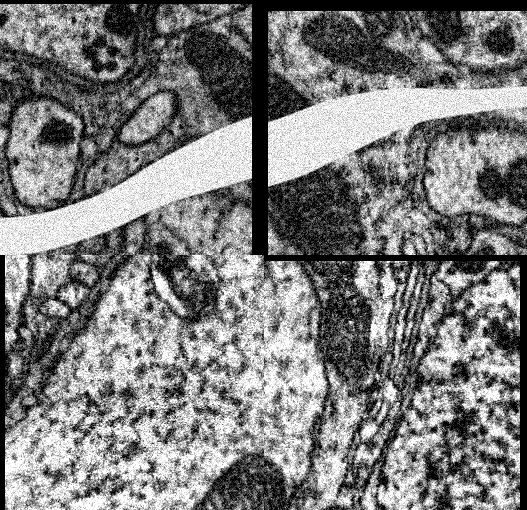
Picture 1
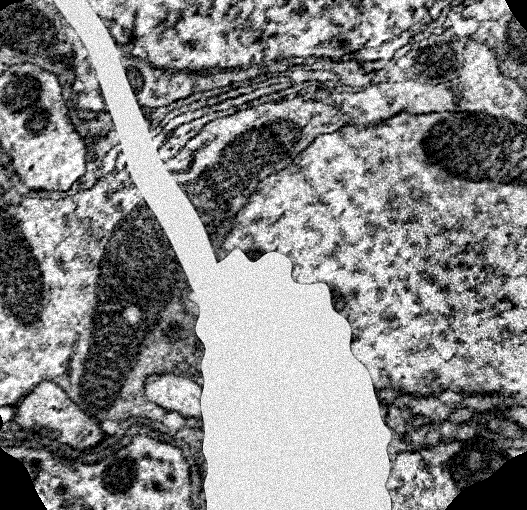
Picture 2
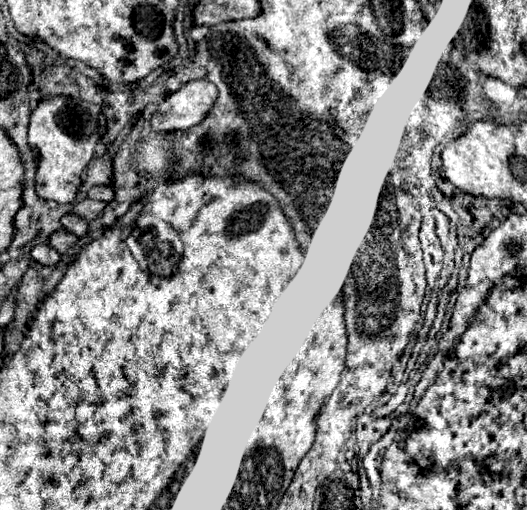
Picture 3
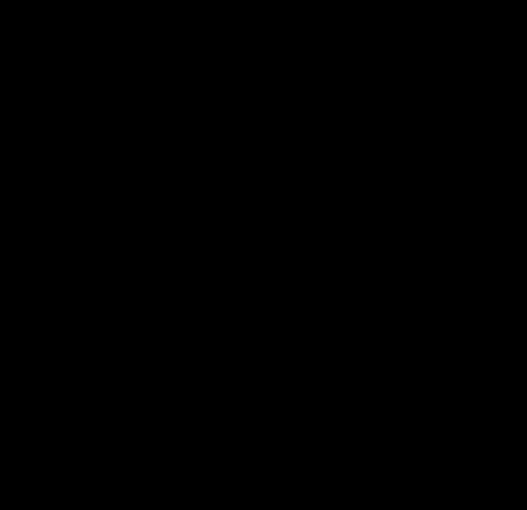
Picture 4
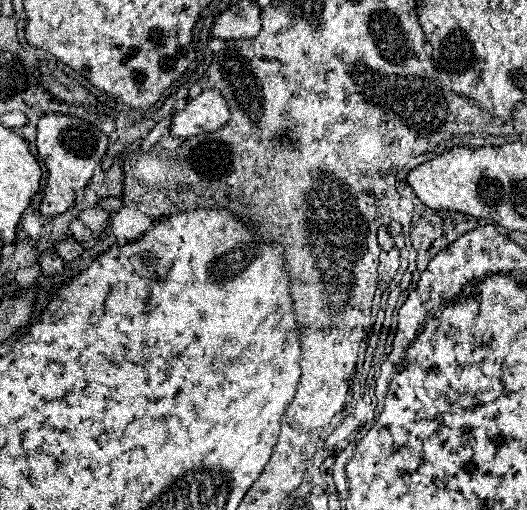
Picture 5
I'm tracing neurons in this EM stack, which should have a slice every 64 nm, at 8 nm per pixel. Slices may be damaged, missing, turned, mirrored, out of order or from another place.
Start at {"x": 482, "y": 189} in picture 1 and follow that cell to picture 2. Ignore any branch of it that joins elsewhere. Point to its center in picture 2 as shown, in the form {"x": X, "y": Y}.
{"x": 25, "y": 109}

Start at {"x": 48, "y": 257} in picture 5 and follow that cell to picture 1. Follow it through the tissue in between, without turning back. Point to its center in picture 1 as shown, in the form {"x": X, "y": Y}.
{"x": 51, "y": 308}

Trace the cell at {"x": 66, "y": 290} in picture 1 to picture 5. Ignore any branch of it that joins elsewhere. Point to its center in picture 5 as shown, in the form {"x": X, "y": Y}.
{"x": 68, "y": 249}

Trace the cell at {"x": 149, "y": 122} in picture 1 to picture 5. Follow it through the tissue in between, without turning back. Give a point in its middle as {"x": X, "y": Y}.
{"x": 209, "y": 112}

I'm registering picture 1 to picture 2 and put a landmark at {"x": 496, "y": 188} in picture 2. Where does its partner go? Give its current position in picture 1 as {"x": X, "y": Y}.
{"x": 202, "y": 492}

